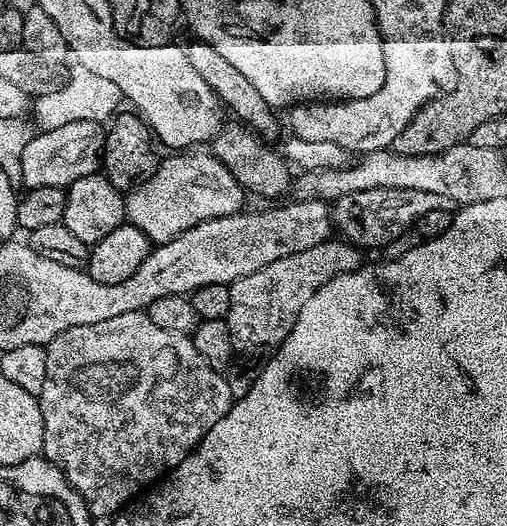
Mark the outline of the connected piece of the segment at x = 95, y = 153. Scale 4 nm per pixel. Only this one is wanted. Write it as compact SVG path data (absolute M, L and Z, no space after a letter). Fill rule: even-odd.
M77 116L74 120L64 122L61 126L47 127L44 134L33 133L28 139L26 148L22 148L22 183L27 189L69 187L74 180L82 180L82 176L90 176L101 169L104 157L105 127L99 126L97 119L92 116Z

